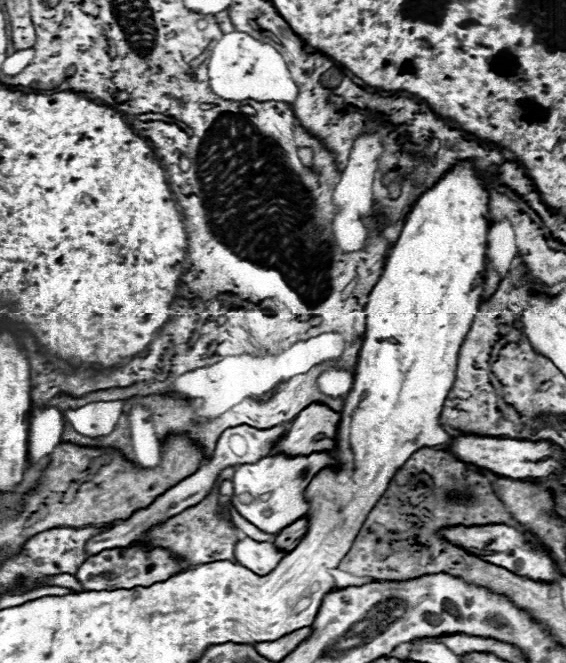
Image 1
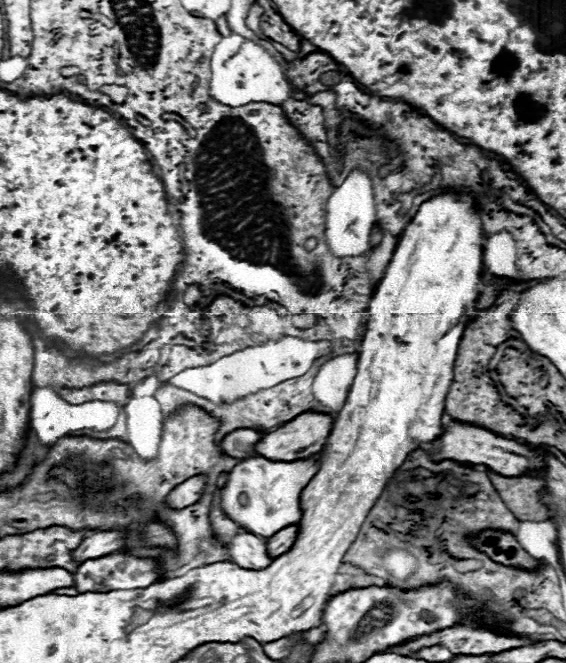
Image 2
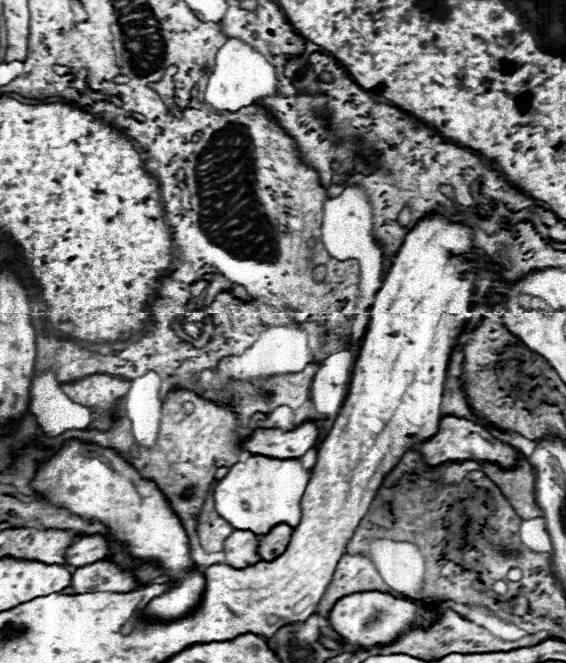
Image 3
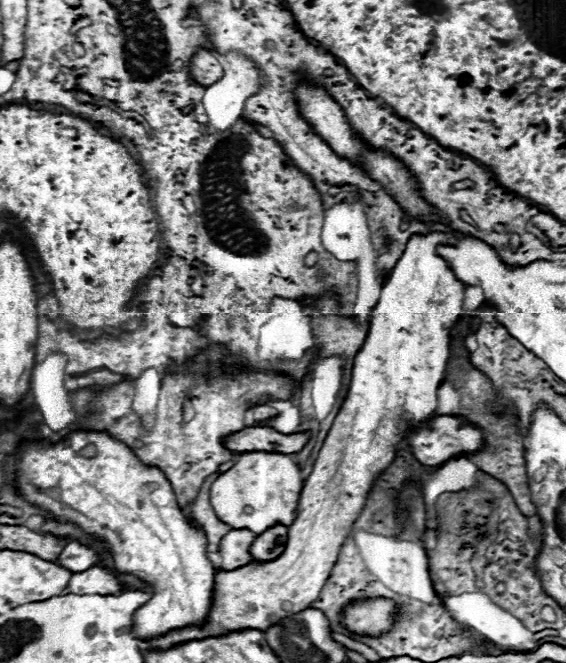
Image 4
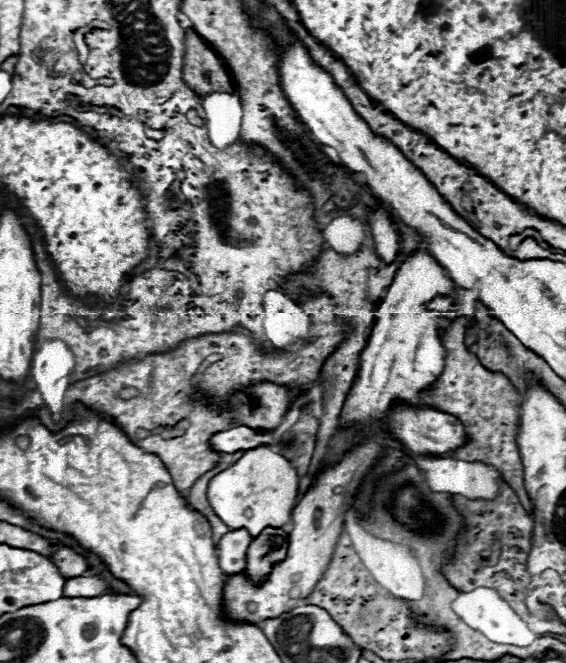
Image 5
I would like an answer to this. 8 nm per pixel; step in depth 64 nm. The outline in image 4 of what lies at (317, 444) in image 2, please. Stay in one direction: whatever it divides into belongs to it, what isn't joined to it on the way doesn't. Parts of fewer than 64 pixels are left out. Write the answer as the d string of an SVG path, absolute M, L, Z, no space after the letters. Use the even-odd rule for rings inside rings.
M242 428L240 432L234 432L226 438L226 448L232 452L254 452L254 450L266 450L266 452L278 452L278 454L292 454L300 452L308 440L308 434L280 434L272 428Z

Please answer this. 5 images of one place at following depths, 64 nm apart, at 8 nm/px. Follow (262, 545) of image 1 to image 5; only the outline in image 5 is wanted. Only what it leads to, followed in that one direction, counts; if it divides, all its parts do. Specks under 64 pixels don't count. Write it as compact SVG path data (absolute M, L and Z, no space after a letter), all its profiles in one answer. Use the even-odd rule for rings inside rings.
M240 528L240 530L230 530L228 534L222 536L218 542L218 556L220 556L220 568L226 576L238 574L246 566L246 550L252 542L252 536Z

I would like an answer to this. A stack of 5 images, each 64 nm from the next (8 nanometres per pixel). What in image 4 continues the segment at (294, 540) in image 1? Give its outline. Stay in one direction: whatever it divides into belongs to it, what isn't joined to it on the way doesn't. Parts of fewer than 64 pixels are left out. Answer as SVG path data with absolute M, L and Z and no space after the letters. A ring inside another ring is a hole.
M278 524L256 536L252 544L252 560L254 562L270 562L276 560L284 548L286 548L286 538L288 538L288 528Z

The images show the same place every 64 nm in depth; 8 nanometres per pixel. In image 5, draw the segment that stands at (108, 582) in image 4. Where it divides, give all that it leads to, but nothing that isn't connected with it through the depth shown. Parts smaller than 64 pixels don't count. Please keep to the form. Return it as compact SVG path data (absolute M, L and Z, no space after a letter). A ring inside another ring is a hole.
M78 576L78 578L68 578L64 584L64 596L68 598L92 598L98 596L108 584L102 580L102 576Z

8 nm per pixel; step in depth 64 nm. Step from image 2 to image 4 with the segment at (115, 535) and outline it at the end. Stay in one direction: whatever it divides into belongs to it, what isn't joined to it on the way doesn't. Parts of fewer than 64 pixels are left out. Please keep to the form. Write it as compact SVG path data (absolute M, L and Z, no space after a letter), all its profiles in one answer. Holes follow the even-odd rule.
M70 542L60 552L60 560L56 560L56 564L60 564L62 568L66 568L68 572L76 574L76 572L88 570L96 560L98 560L98 554L96 554L94 548L78 544L78 542Z

